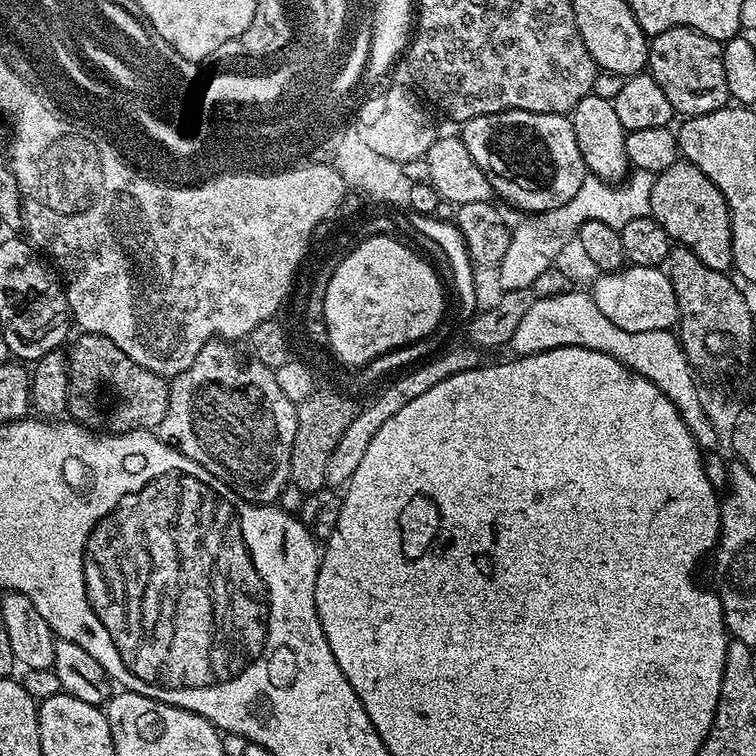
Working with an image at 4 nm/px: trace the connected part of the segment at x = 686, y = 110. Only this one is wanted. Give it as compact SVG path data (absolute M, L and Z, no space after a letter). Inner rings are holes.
M672 27L649 41L648 72L669 99L673 111L683 117L701 116L725 107L730 100L722 63L723 43L688 27Z

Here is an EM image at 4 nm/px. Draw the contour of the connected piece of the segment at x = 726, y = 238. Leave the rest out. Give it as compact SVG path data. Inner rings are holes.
M681 158L676 161L674 166L670 166L670 170L659 173L653 182L650 212L652 217L660 223L662 230L666 230L669 240L681 248L690 249L699 260L706 262L706 266L710 266L710 270L728 272L733 267L732 219L728 213L728 203L722 190L718 190L718 186L714 186L714 182L710 182L710 178L706 178L706 174L702 174L702 170L698 170L698 166Z

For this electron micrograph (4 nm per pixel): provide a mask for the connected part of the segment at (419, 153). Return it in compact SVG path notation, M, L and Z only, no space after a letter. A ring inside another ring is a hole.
M396 84L382 96L370 97L354 118L354 125L361 137L366 138L367 146L400 165L427 157L430 146L434 146L438 138L436 124L432 121L433 113L426 107L425 101L411 87L408 88Z

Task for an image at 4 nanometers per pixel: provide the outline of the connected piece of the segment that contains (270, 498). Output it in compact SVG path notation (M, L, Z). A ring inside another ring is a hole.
M208 340L202 350L198 350L194 362L190 362L182 374L171 377L166 418L162 418L158 435L163 444L186 454L186 458L210 470L216 479L232 485L244 500L251 504L275 505L290 483L297 405L282 394L276 374L251 355L247 347L240 347L244 346L230 340Z

